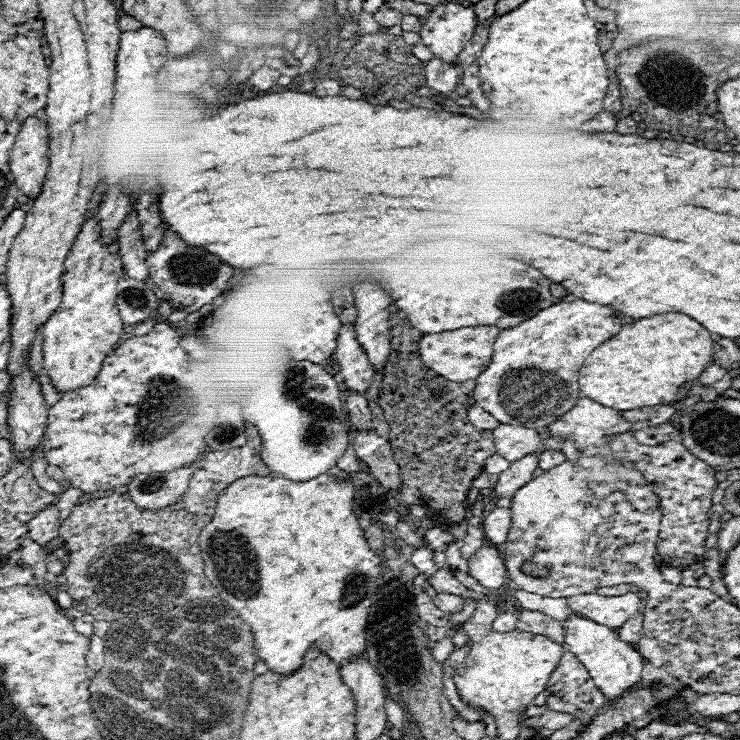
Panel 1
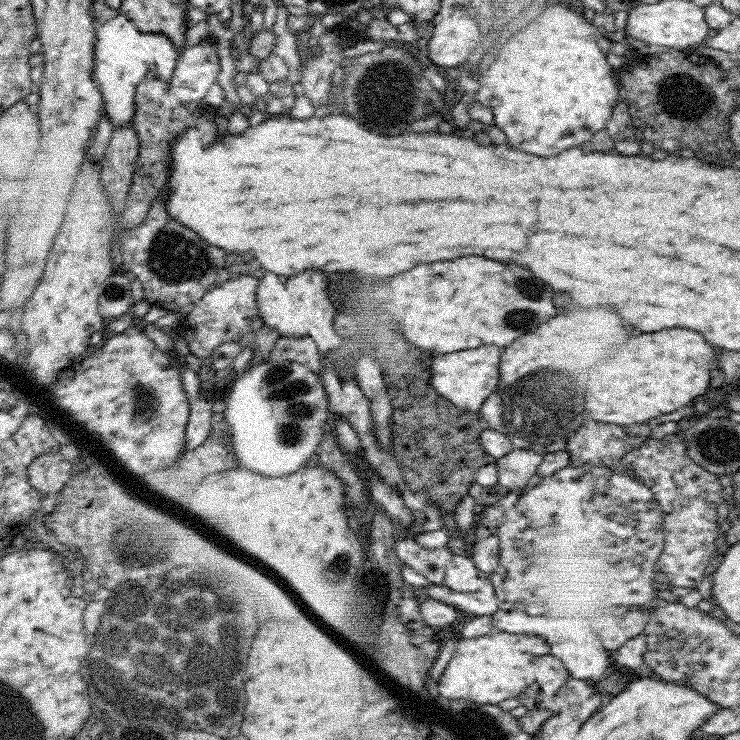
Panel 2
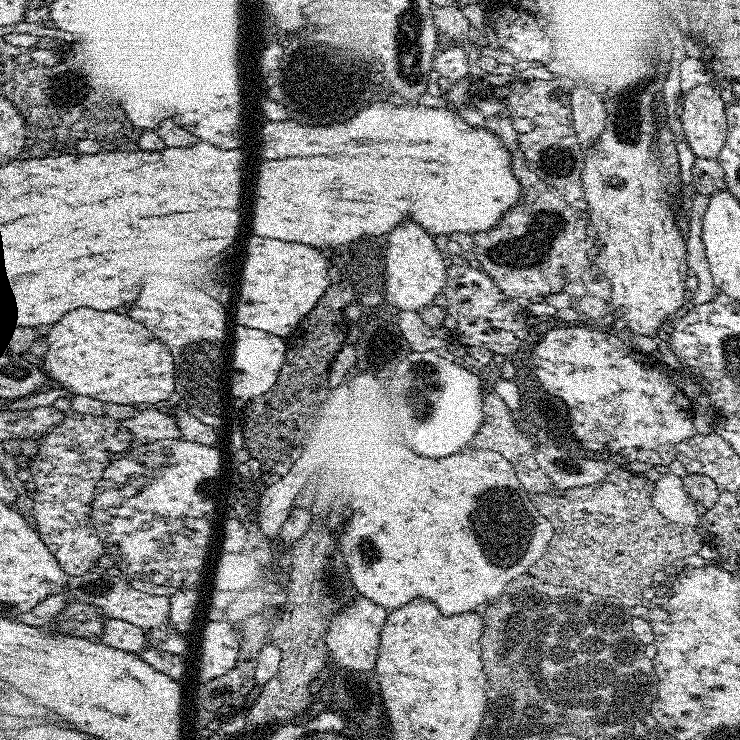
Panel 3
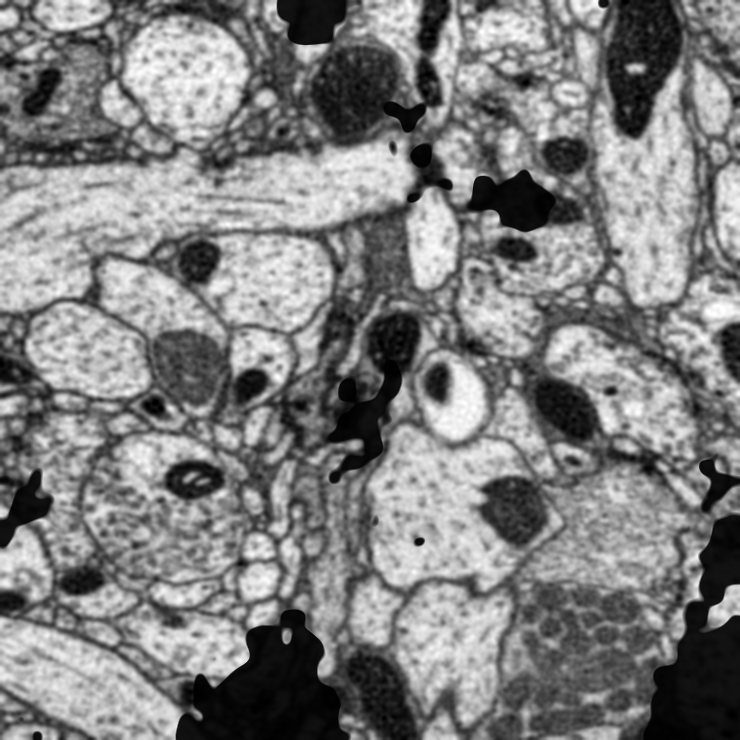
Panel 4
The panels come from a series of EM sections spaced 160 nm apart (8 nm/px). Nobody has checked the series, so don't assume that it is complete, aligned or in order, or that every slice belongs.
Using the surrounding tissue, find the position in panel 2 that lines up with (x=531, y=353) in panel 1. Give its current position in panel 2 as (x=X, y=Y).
(x=531, y=372)

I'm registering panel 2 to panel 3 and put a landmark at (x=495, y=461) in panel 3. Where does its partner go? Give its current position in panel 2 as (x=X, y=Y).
(x=209, y=471)

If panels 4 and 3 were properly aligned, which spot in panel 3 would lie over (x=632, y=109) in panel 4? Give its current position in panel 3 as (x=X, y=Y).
(x=626, y=108)

